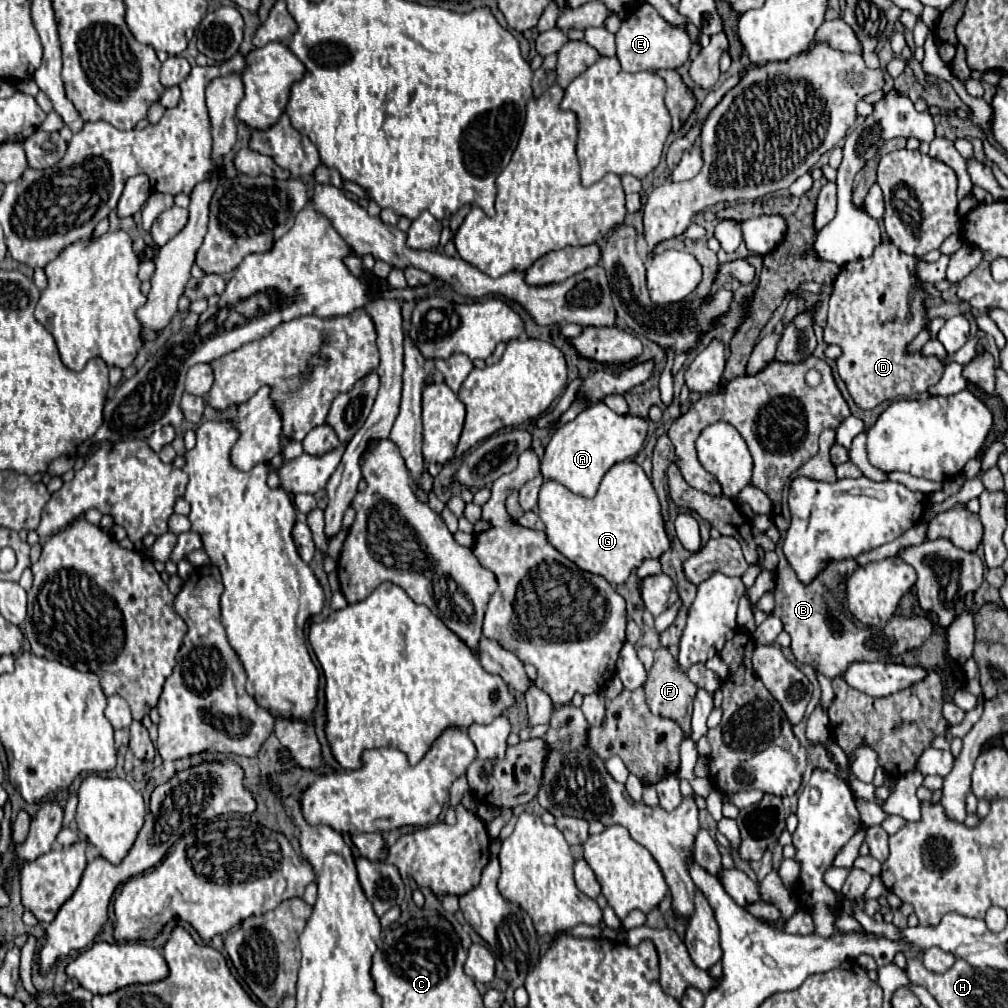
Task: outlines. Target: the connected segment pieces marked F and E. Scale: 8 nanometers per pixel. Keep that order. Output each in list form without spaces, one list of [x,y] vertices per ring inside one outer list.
[[[659,647],[655,651],[655,663],[653,669],[649,671],[649,677],[645,681],[645,695],[647,695],[647,705],[649,709],[665,719],[675,719],[675,723],[679,723],[679,727],[683,729],[683,735],[689,737],[689,729],[691,729],[691,709],[693,709],[693,697],[697,693],[697,685],[689,681],[689,677],[679,669],[675,657],[665,649]]]
[[[639,3],[629,9],[627,17],[621,21],[619,31],[615,33],[617,41],[617,59],[621,61],[623,71],[659,71],[659,69],[679,69],[691,51],[691,39],[685,31],[671,27],[649,3]]]

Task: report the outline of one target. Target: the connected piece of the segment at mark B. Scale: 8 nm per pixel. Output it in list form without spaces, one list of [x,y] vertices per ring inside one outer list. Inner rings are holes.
[[[781,543],[777,547],[779,555],[779,567],[777,567],[777,587],[775,587],[775,597],[777,591],[781,591],[781,621],[785,631],[791,635],[791,651],[797,661],[811,665],[813,669],[821,671],[825,677],[841,677],[843,671],[855,661],[883,661],[891,655],[901,655],[909,649],[921,647],[927,637],[931,635],[931,621],[927,617],[893,617],[887,627],[877,629],[873,627],[873,643],[871,643],[871,627],[863,627],[861,623],[853,621],[853,615],[847,609],[845,603],[845,577],[849,577],[855,569],[855,561],[833,561],[829,567],[811,583],[803,585],[789,561],[785,559],[781,551]],[[843,585],[841,591],[837,587]],[[837,599],[840,599],[837,605]],[[829,607],[829,609],[827,609]]]

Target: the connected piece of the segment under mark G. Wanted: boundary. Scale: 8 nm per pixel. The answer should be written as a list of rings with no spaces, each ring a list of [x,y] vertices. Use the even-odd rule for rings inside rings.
[[[635,461],[615,463],[591,499],[575,495],[553,479],[545,479],[539,489],[537,515],[545,523],[549,543],[559,553],[571,559],[579,569],[601,575],[613,585],[625,583],[643,559],[657,559],[669,549],[659,499],[649,477]]]

